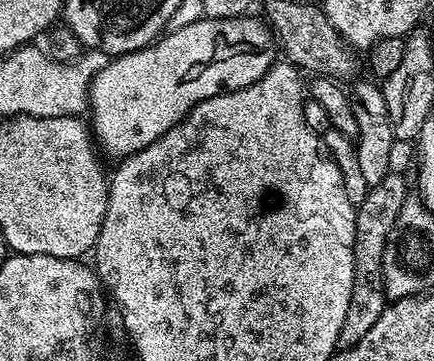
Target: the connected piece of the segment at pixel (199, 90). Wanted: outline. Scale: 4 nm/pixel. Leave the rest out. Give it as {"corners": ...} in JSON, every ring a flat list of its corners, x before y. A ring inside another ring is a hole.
{"corners":[[203,16,200,21,164,32,143,49,110,58,107,66,92,79,89,90,89,128,98,148,114,159,133,155,149,147,149,143,161,139,161,135,183,120,197,103,257,83,257,79,261,79,276,64,277,49,270,28,258,16,251,16]]}

